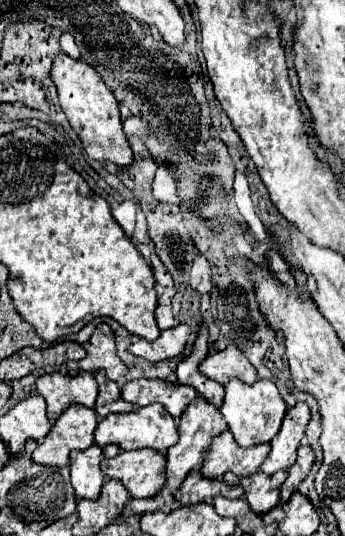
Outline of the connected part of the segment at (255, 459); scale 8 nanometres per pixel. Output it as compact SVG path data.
M223 431L217 439L213 439L213 447L205 457L201 473L209 479L221 479L227 471L233 471L239 477L249 477L259 471L265 461L271 445L257 447L239 447L233 439L231 431Z

